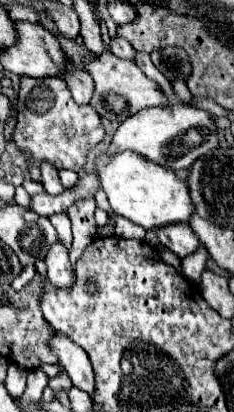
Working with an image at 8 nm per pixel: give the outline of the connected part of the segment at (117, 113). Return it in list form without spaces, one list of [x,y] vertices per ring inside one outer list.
[[[108,50],[98,56],[90,54],[88,58],[84,58],[84,68],[94,78],[94,94],[92,94],[90,106],[100,114],[100,118],[106,118],[112,122],[124,122],[130,114],[142,110],[142,108],[166,104],[166,98],[162,96],[162,90],[158,88],[158,84],[148,80],[134,62],[120,60]]]

